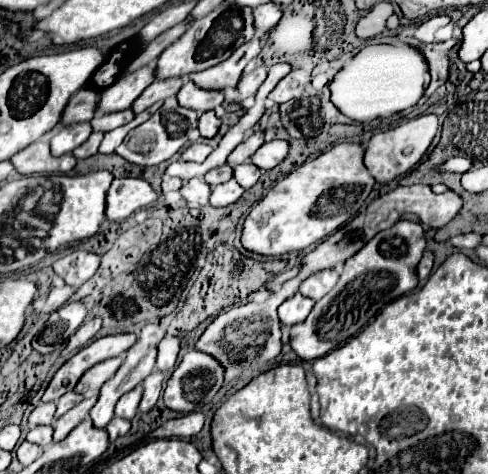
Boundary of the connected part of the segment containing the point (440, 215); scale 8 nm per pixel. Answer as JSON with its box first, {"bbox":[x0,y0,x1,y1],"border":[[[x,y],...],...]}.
{"bbox":[301,184,461,282],"border":[[[413,184],[413,186],[397,186],[395,190],[379,196],[375,202],[371,202],[365,212],[361,212],[359,216],[355,216],[351,222],[347,222],[343,228],[335,230],[331,236],[327,236],[319,246],[315,246],[311,252],[307,252],[301,260],[301,282],[317,272],[323,270],[333,270],[343,266],[351,256],[355,256],[379,230],[383,228],[391,228],[403,214],[411,212],[411,214],[419,214],[421,224],[429,226],[429,228],[441,228],[447,222],[453,220],[453,216],[461,210],[461,198],[447,190],[445,194],[433,194],[429,186],[425,184]]]}

